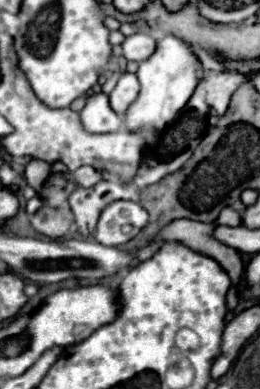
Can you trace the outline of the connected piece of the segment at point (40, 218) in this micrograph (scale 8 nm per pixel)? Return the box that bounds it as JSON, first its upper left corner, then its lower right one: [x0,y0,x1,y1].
[30,206,74,238]

